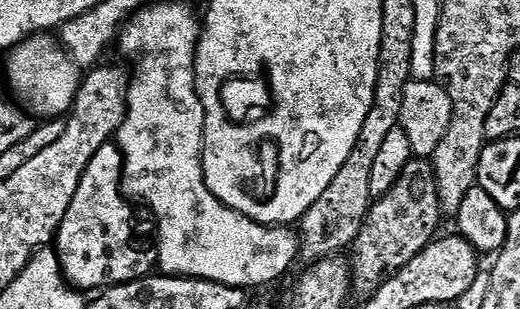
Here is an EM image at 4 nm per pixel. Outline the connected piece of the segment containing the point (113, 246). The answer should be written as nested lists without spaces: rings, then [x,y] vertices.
[[[119,143],[103,144],[98,154],[94,154],[90,166],[86,166],[82,182],[78,182],[78,190],[74,190],[74,202],[70,202],[70,210],[66,210],[66,218],[62,218],[56,232],[54,247],[60,255],[64,276],[81,293],[95,293],[109,285],[142,280],[153,275],[157,267],[157,253],[139,248],[132,237],[133,205],[124,194],[123,182],[124,153]]]

